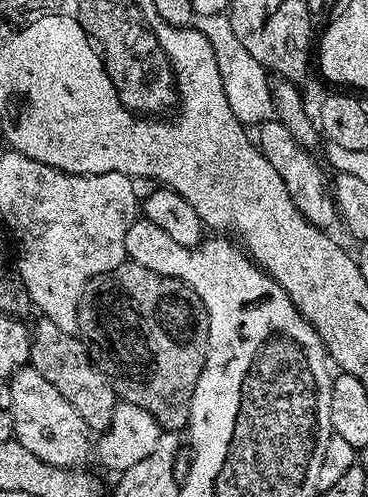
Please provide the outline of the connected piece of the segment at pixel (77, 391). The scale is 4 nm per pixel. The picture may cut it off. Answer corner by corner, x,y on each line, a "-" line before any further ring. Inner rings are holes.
39,318
31,333
31,358
30,367
40,371
45,377
45,382
53,382
57,390
81,414
81,418
92,429
102,430
111,422
111,415
115,413
117,397
111,381
91,359
86,344
76,333
66,332
55,325
52,320

